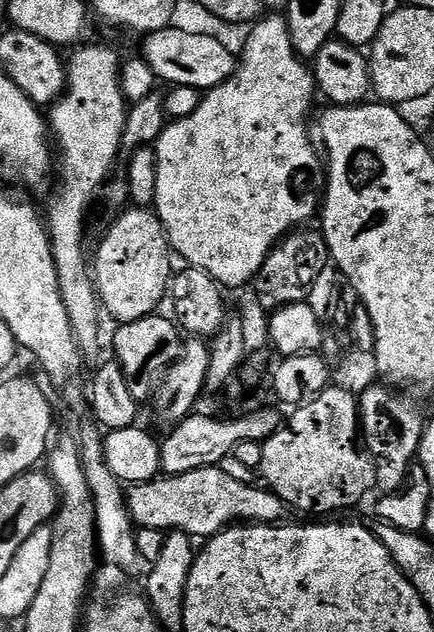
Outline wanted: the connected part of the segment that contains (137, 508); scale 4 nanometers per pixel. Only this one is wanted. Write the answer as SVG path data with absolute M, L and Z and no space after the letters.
M220 465L198 468L129 486L126 498L133 524L165 533L185 531L193 540L207 541L233 525L276 525L283 520L285 505L273 491L264 485L255 487L223 469Z

